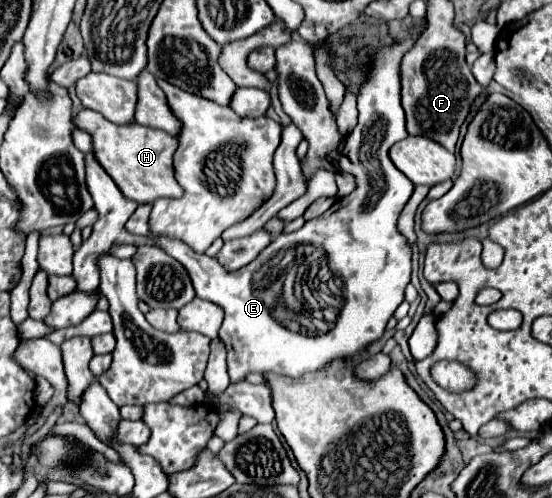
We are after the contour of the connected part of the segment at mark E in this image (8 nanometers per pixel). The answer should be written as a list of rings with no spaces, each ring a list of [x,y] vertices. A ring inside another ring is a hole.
[[[427,20],[413,22],[407,28],[405,40],[395,40],[391,46],[381,46],[371,56],[369,72],[357,96],[359,122],[347,136],[345,150],[339,158],[341,170],[351,172],[357,178],[357,188],[349,196],[339,198],[337,204],[325,212],[325,216],[305,222],[305,226],[297,232],[279,234],[273,244],[269,244],[257,256],[257,260],[235,272],[227,272],[215,258],[209,258],[207,254],[193,252],[181,240],[157,238],[159,246],[187,268],[197,296],[223,308],[225,320],[219,330],[219,338],[227,346],[231,382],[243,382],[247,374],[253,372],[275,372],[297,378],[307,372],[321,370],[337,358],[353,362],[361,356],[361,352],[367,350],[369,344],[377,342],[385,334],[389,318],[405,300],[405,286],[411,278],[411,248],[405,242],[405,236],[397,230],[397,216],[407,204],[415,186],[403,172],[395,168],[389,158],[389,148],[407,138],[405,112],[401,108],[401,60],[421,38],[425,24]],[[323,326],[329,328],[327,334],[319,330]]]

